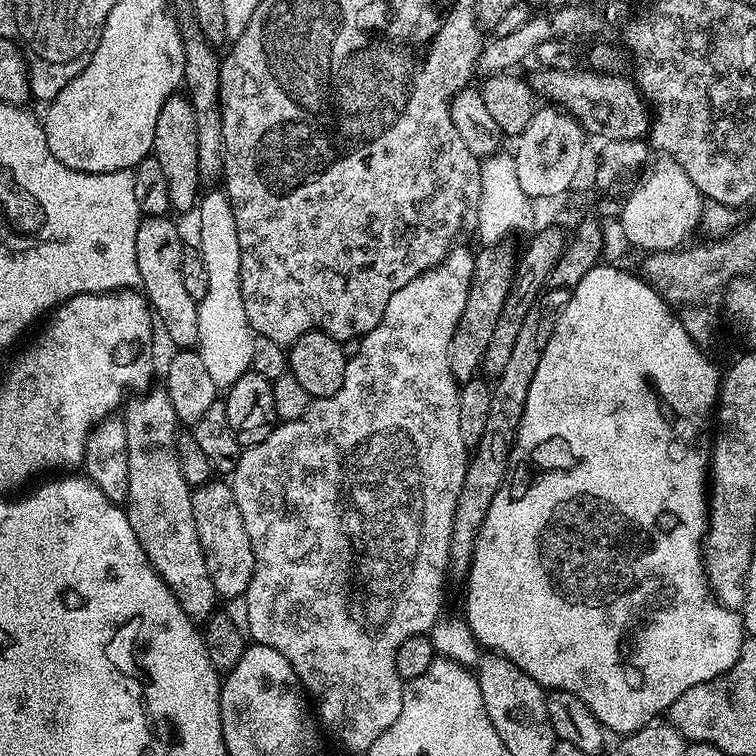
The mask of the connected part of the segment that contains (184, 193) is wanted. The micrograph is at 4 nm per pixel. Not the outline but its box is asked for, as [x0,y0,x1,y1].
[151,94,202,212]

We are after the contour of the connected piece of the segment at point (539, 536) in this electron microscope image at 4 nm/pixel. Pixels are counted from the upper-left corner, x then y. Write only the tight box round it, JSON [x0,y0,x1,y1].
[462,266,746,738]

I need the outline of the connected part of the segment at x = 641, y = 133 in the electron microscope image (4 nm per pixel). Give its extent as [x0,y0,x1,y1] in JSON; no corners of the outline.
[531,66,653,141]

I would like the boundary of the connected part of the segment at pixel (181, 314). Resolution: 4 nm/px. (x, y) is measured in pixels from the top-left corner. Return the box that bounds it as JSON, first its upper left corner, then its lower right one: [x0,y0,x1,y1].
[134,216,198,350]

